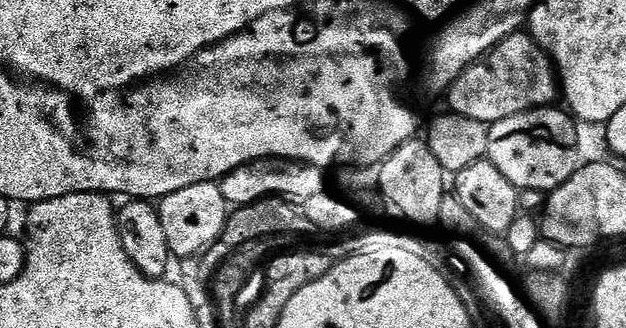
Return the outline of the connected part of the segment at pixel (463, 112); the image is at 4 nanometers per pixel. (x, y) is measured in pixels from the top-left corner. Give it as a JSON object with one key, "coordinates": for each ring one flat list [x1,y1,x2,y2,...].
{"coordinates":[[520,31,506,37,500,45,487,52,480,61,471,64,452,83,451,88,445,94,446,108,450,112,461,115,465,119,477,119,477,123,485,123,489,127,496,125,501,119,513,119,513,115,554,106,560,97,561,86,555,67,551,64,551,58,527,31]]}

